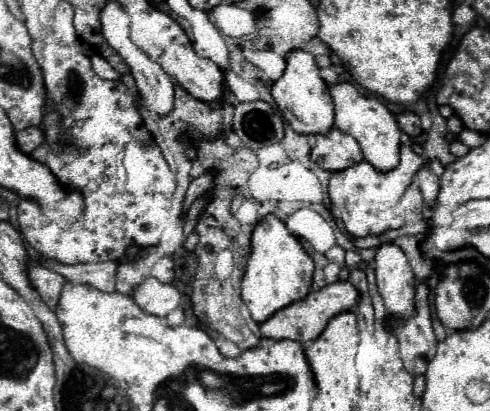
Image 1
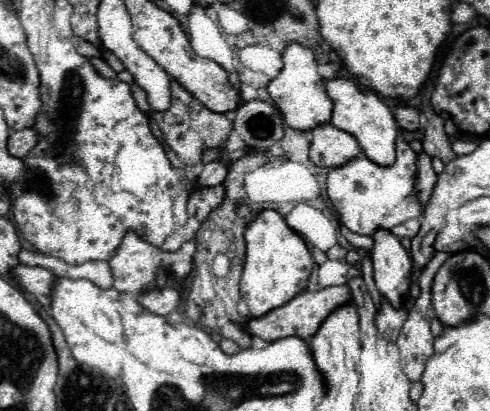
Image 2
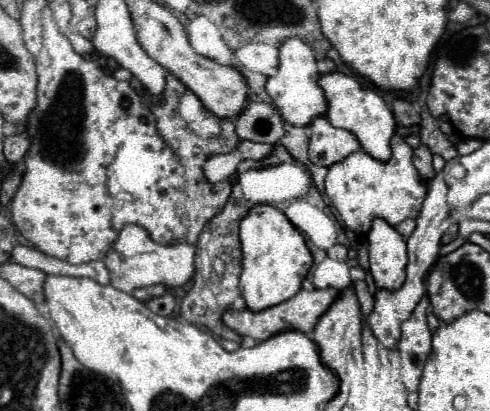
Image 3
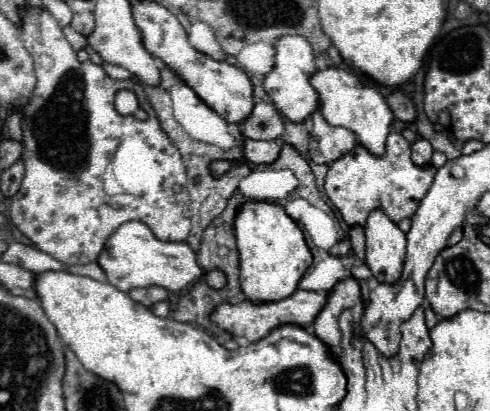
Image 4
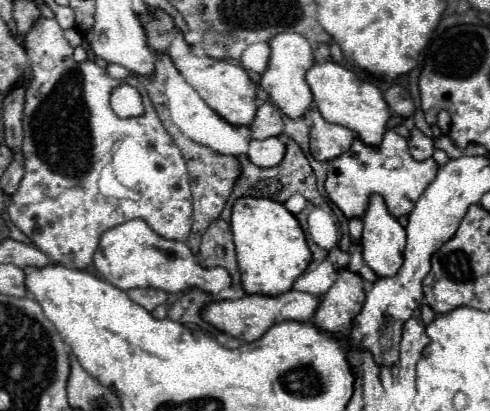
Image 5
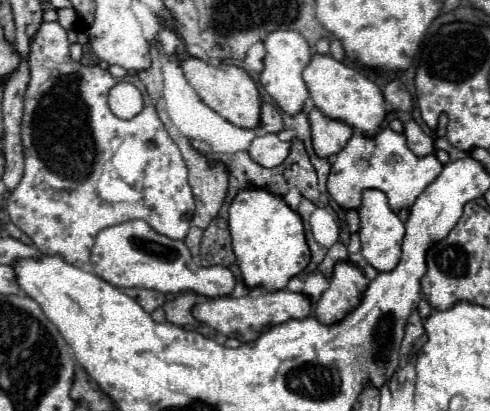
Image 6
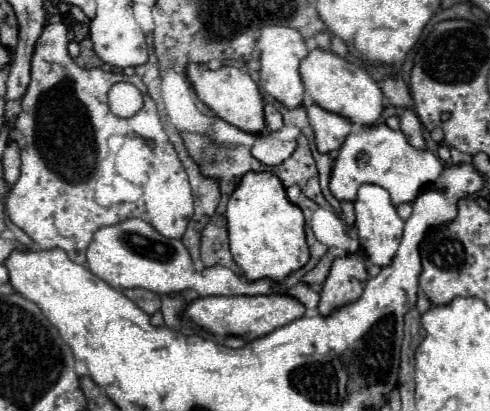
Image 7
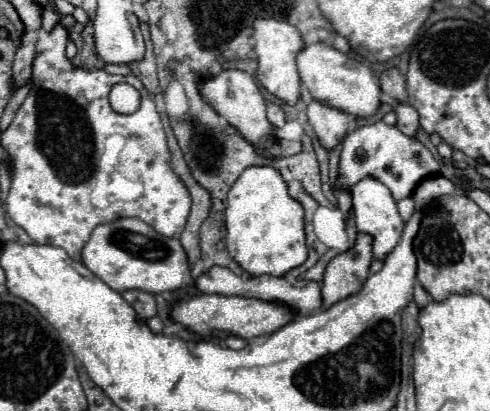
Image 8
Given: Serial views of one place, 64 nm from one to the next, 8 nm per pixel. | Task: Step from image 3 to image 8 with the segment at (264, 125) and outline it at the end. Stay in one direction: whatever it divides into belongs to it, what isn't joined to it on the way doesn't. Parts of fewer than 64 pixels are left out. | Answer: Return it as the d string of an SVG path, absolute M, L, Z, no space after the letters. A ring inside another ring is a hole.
M268 104L268 120L274 128L282 128L284 126L284 112L280 106L276 104Z

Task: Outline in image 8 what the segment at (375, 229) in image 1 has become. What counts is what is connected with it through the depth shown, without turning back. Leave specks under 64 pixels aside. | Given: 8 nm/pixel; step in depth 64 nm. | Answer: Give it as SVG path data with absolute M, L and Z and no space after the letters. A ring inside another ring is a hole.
M376 122L376 124L360 126L344 138L340 164L338 164L338 178L334 186L336 190L344 188L344 192L350 192L354 184L370 176L380 180L384 186L388 186L394 200L398 202L402 198L412 196L412 192L422 180L436 174L440 174L440 162L432 156L432 152L422 142L408 138L396 126Z

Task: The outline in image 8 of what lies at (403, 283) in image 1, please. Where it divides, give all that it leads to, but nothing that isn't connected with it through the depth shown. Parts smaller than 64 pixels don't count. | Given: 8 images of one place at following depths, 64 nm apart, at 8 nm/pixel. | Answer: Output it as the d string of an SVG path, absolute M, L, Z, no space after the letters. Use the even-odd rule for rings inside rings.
M364 178L352 188L352 202L354 202L354 218L356 218L358 232L372 236L374 258L384 260L394 250L394 246L398 244L398 240L402 236L402 228L404 228L390 190L374 178Z

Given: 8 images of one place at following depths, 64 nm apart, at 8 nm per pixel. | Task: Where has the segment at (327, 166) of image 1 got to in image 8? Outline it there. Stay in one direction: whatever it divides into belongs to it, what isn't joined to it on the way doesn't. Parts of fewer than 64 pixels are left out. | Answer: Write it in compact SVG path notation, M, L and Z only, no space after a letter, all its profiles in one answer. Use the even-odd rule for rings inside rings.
M316 100L308 104L308 122L314 128L314 134L320 140L322 148L326 150L332 150L336 144L340 144L350 128L348 114Z

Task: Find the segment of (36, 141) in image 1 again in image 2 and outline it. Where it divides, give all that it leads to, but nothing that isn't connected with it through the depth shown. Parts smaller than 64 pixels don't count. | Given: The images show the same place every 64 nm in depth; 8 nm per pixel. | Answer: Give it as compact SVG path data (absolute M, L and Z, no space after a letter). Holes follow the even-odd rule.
M24 128L24 130L12 132L10 140L8 140L8 150L12 156L24 158L36 146L36 140L38 140L38 136L36 136L34 128Z

